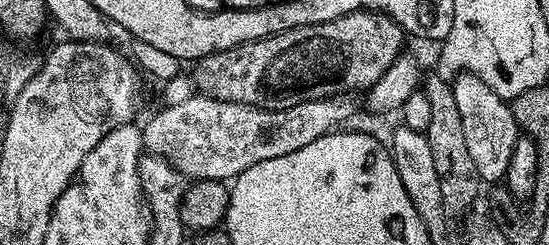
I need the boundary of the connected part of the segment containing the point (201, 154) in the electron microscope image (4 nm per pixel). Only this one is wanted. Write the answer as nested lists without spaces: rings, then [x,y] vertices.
[[[190,94],[184,100],[155,112],[142,125],[143,147],[150,155],[163,156],[188,181],[221,180],[234,181],[235,177],[249,170],[249,166],[257,166],[257,162],[269,162],[269,158],[281,158],[285,154],[293,154],[301,150],[301,146],[309,146],[309,142],[317,142],[317,138],[327,136],[336,131],[355,112],[356,97],[351,94],[330,96],[321,100],[306,100],[297,106],[289,106],[285,110],[269,110],[249,106],[241,102],[221,102],[208,96]]]

